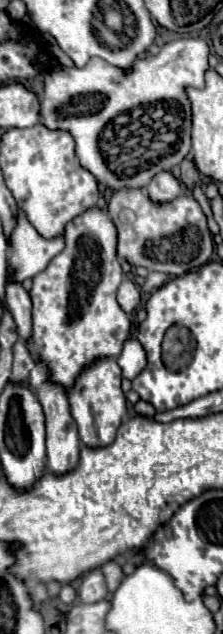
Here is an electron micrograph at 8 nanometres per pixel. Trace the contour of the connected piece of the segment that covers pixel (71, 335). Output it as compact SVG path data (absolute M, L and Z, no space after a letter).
M91 208L85 214L71 220L65 228L65 248L51 260L43 274L33 278L31 300L33 300L33 332L25 342L35 362L43 362L49 380L63 386L69 392L79 374L99 358L117 358L123 350L123 342L129 338L131 322L125 310L117 302L117 288L123 282L123 270L117 262L117 232L115 224L105 210Z

